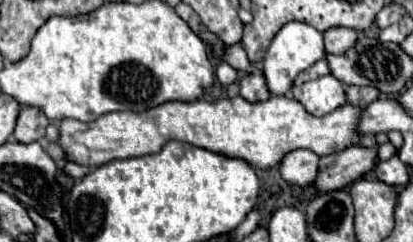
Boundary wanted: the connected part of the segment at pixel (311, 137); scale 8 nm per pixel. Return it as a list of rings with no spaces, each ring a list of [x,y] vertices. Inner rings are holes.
[[[241,96],[223,98],[217,102],[165,102],[157,108],[145,112],[111,112],[95,122],[79,122],[79,120],[63,120],[59,124],[61,138],[59,146],[65,152],[65,158],[83,166],[101,166],[111,162],[113,158],[133,158],[159,152],[169,140],[187,142],[191,146],[199,146],[211,150],[215,154],[223,154],[229,158],[241,158],[253,168],[275,168],[281,164],[283,156],[307,148],[317,156],[335,154],[337,148],[345,150],[353,144],[359,146],[375,146],[373,134],[355,132],[359,124],[361,108],[359,106],[339,106],[337,110],[325,116],[307,114],[307,110],[295,100],[287,96],[271,96],[265,102],[247,102]]]

